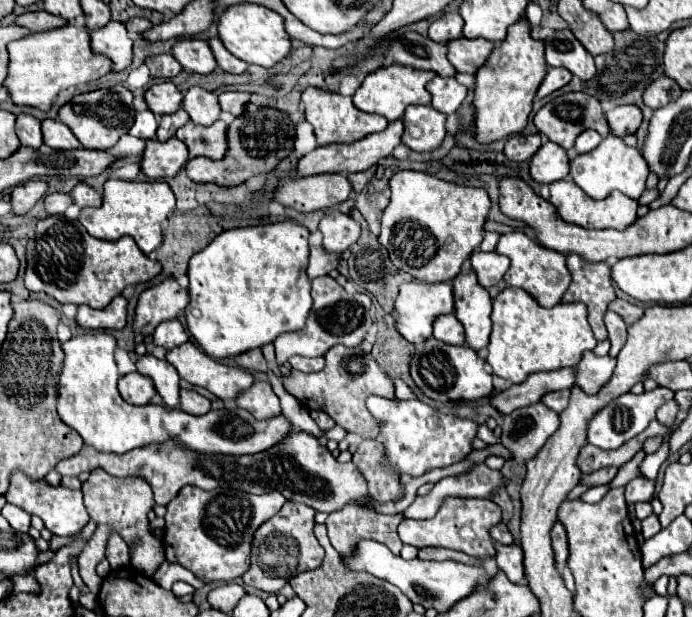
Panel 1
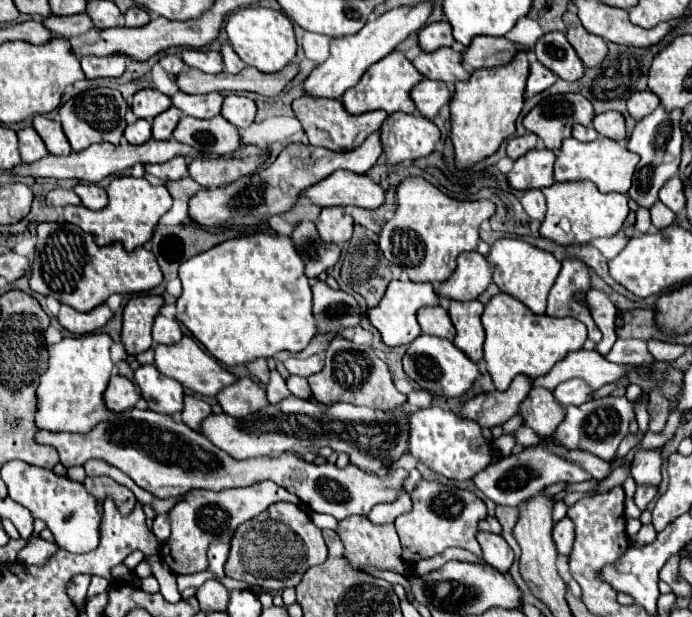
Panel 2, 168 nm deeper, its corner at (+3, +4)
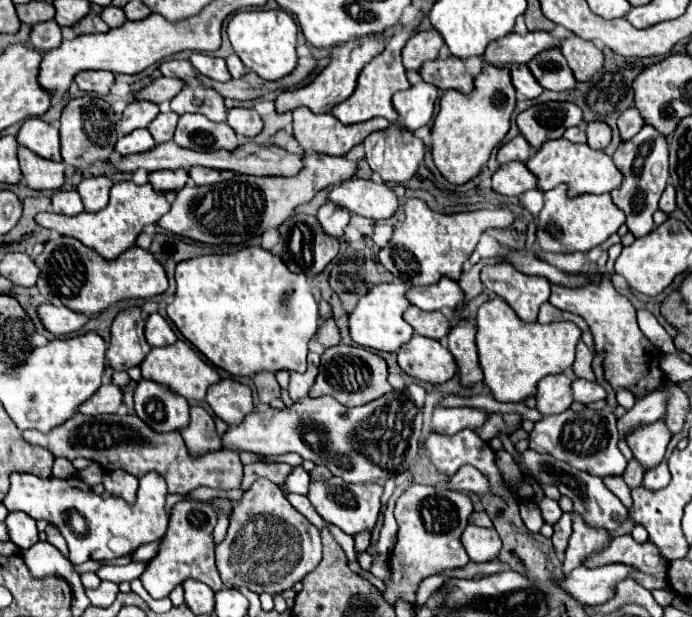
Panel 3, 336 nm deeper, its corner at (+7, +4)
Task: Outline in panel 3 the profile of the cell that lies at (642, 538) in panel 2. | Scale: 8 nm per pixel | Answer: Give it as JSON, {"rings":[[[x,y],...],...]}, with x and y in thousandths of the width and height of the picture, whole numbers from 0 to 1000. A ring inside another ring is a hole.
{"rings":[[[909,865],[886,872],[880,885],[874,885],[868,895],[845,904],[845,921],[866,921],[874,914],[906,914],[935,930],[964,927],[964,911],[949,895],[949,888],[938,878],[921,882]]]}

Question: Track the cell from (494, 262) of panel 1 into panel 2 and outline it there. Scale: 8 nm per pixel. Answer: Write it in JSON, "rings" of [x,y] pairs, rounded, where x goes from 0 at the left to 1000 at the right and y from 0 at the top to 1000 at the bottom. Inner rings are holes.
{"rings":[[[669,408],[660,418],[660,434],[655,447],[634,464],[637,483],[658,483],[658,486],[686,486],[707,460],[712,447],[712,428],[704,415],[692,408]]]}

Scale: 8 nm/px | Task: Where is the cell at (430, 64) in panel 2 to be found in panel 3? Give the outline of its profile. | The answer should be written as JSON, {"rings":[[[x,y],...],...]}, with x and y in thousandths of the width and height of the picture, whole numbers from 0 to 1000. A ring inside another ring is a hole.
{"rings":[[[658,91],[646,97],[626,97],[608,110],[608,126],[637,146],[660,146],[660,149],[681,149],[684,146],[684,123],[672,113],[672,104]]]}

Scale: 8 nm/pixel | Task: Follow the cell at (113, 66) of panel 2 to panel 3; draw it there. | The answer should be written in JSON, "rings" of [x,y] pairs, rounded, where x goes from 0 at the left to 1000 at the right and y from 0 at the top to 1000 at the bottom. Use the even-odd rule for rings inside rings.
{"rings":[[[120,117],[120,120],[111,120],[108,133],[114,136],[114,146],[120,149],[137,149],[143,156],[152,156],[158,152],[158,143],[163,136],[163,120],[160,117]]]}

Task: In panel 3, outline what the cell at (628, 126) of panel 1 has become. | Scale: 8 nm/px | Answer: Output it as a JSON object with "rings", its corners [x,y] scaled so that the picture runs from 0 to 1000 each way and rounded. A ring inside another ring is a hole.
{"rings":[[[857,198],[848,204],[848,233],[860,243],[877,240],[883,230],[883,207],[874,198]]]}

